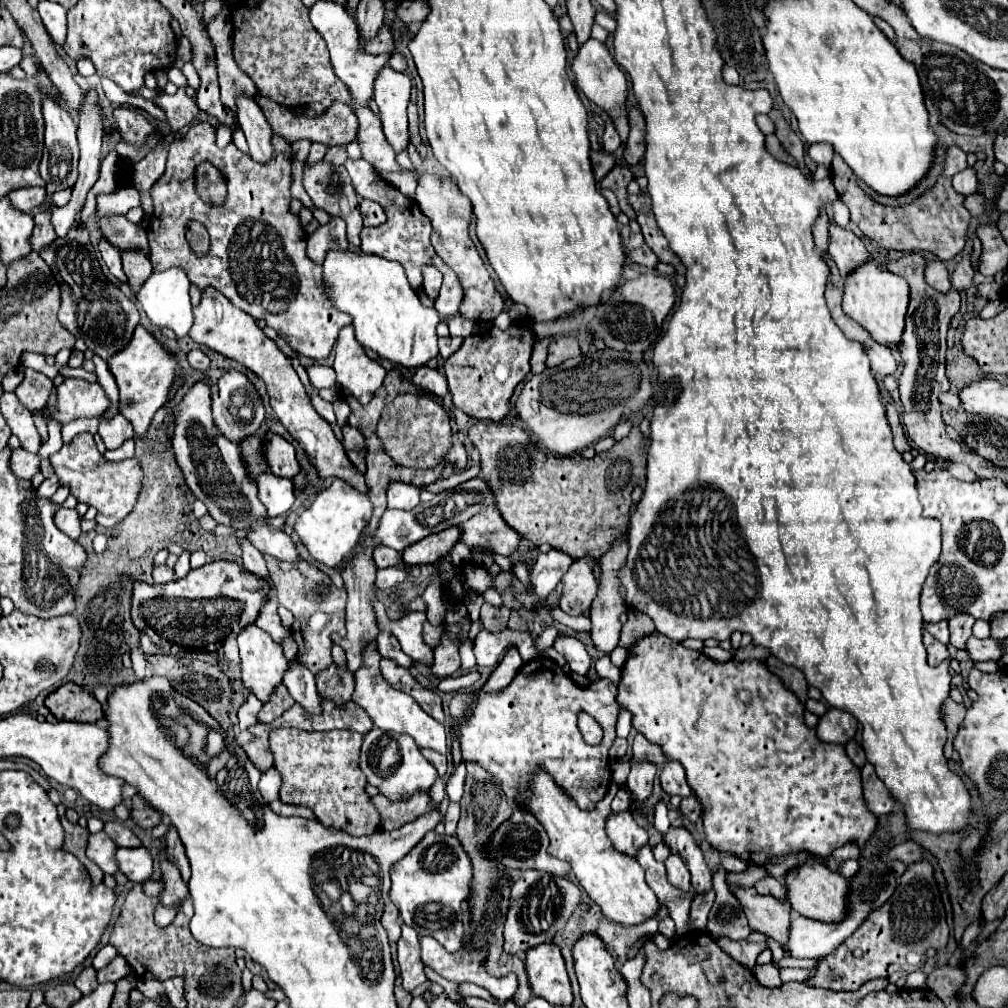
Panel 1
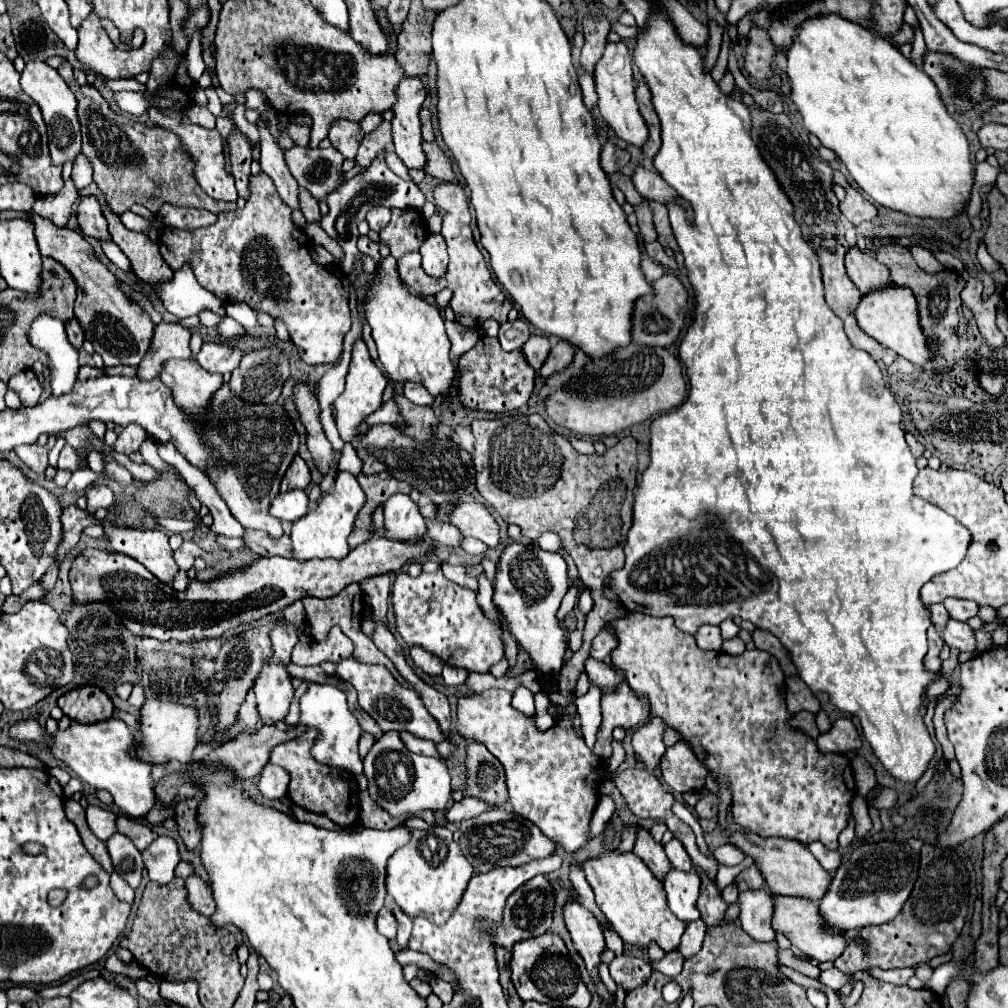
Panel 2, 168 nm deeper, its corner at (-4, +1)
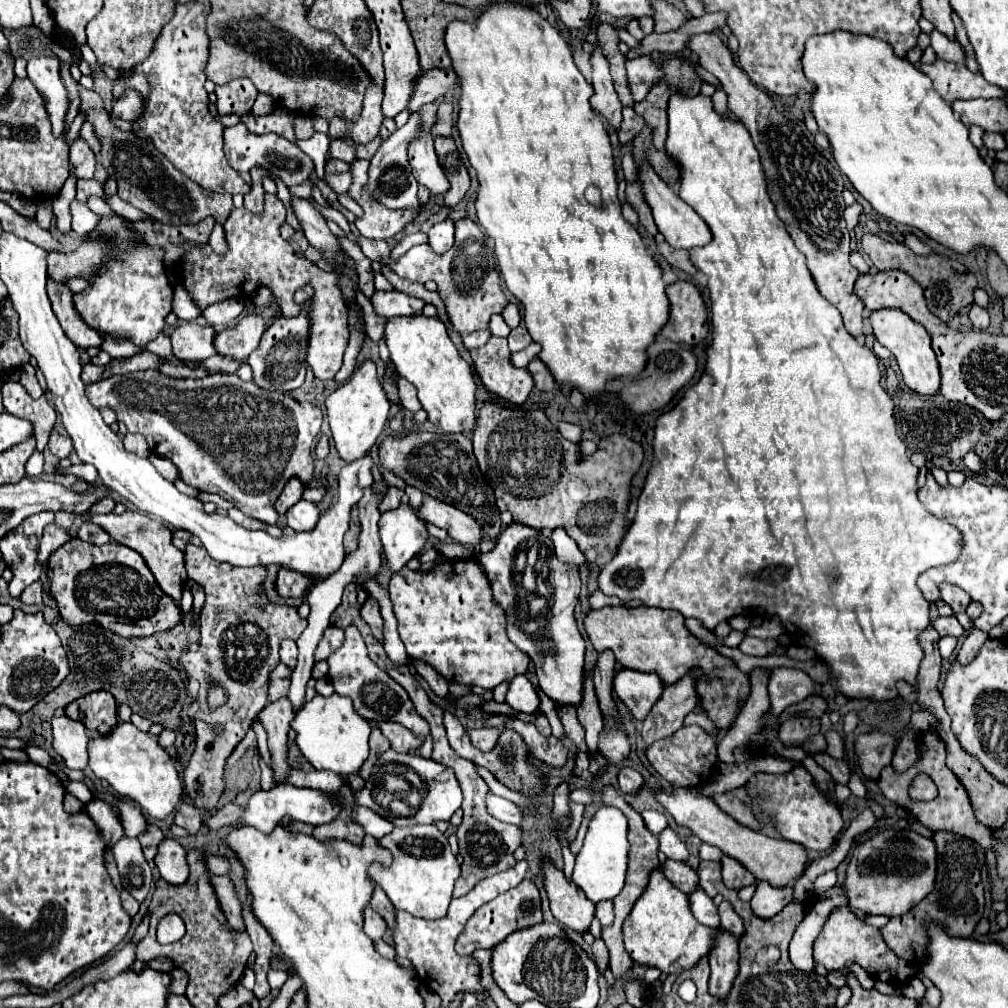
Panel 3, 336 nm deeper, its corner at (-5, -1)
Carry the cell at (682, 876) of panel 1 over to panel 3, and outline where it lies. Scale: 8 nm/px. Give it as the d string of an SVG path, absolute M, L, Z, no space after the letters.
M666 828L666 830L658 836L658 840L660 840L660 850L666 854L666 858L682 860L682 862L688 860L690 852L688 852L686 844L684 844L676 834L674 834L672 828Z

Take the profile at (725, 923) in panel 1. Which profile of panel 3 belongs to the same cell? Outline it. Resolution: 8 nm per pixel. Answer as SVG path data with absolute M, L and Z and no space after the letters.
M758 882L750 906L758 918L774 918L792 900L792 886L772 888L768 882Z

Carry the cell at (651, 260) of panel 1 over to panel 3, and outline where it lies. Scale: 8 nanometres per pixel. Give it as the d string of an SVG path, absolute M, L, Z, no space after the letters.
M662 242L662 244L658 244L658 252L660 252L660 256L670 264L670 266L674 266L674 268L680 268L680 270L684 270L684 272L688 272L688 274L694 274L696 272L696 268L690 264L690 260L688 260L688 252L686 250L676 250L676 248L670 248L666 242Z

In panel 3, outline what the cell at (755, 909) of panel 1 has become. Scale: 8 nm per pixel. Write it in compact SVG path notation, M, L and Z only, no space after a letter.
M840 906L834 908L822 926L822 932L814 940L814 960L828 970L840 970L848 960L860 964L870 976L882 982L906 982L912 976L912 966L898 958L884 942L882 934L874 926L866 926L858 916L848 908Z

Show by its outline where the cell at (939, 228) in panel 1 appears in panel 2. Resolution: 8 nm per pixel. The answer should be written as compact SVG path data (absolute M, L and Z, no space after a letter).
M839 170L835 172L835 182L839 182L839 184L847 190L847 196L845 196L845 200L841 202L841 214L843 214L851 224L859 226L861 222L873 220L873 218L877 216L877 208L875 208L869 200L865 200L855 188L851 188L851 186L847 184L845 176L843 176Z

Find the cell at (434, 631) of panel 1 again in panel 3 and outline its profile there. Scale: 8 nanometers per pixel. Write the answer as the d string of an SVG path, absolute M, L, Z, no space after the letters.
M448 560L430 572L414 572L404 566L392 574L390 600L398 620L398 634L410 658L420 658L434 666L448 682L472 684L480 688L496 688L502 680L514 678L528 670L528 656L520 652L506 636L506 616L492 602L492 590L486 574L476 560Z

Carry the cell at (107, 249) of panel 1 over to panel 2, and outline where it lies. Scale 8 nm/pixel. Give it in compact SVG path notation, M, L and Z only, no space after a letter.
M89 194L83 196L79 206L77 206L77 224L81 228L81 232L85 236L93 236L93 238L109 238L107 232L107 220L101 212L101 204L97 202L97 196Z

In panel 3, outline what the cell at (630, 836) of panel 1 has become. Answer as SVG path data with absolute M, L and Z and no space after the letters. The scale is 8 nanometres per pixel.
M666 860L664 864L660 864L662 874L682 892L690 892L696 884L698 884L698 874L686 864L686 862L674 862L674 860Z

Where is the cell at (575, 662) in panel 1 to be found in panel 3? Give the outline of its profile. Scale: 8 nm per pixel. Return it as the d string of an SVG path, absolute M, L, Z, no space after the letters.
M618 670L614 676L614 692L630 708L636 720L644 720L654 702L660 698L664 684L656 674L634 670Z

